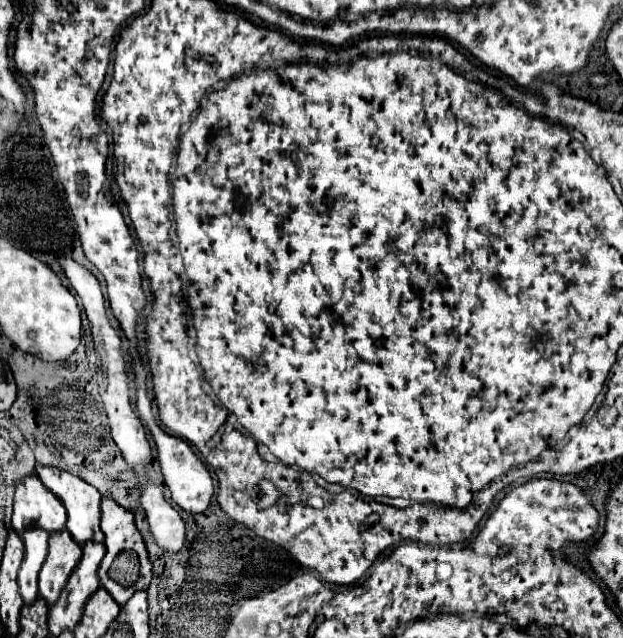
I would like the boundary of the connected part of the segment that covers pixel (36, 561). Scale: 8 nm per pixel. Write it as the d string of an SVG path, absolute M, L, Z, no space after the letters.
M29 528L29 532L21 534L25 544L25 558L19 568L19 592L25 604L31 604L37 596L37 576L47 558L47 540L49 532L43 528Z

